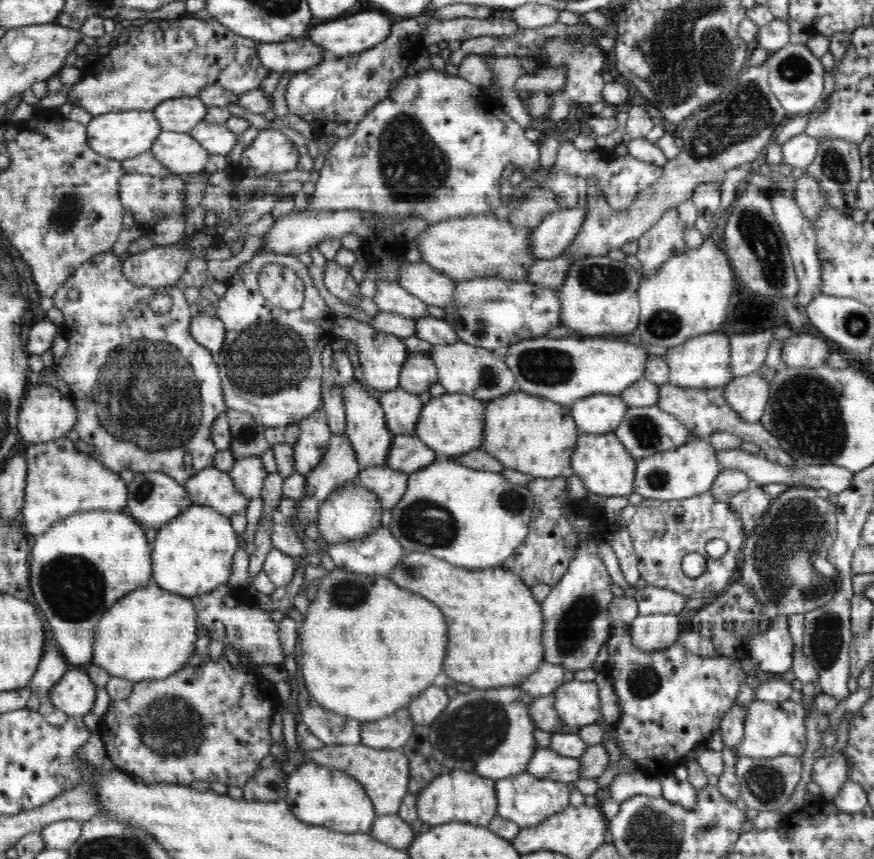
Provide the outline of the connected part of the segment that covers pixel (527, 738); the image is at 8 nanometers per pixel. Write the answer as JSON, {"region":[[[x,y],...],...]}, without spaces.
{"region":[[[518,686],[458,692],[430,724],[434,758],[447,772],[460,769],[494,780],[524,772],[529,758],[538,748],[533,735],[535,724],[527,711],[533,700],[534,696]]]}

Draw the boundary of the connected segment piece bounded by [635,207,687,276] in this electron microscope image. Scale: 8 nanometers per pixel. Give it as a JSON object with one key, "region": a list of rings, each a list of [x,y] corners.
{"region":[[[670,207],[639,239],[635,256],[641,262],[645,276],[651,275],[671,256],[683,253],[686,249],[684,231],[687,226],[679,217],[677,207]]]}

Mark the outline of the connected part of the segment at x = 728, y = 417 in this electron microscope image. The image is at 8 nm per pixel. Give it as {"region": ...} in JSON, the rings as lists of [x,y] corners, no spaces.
{"region":[[[666,383],[659,386],[660,397],[658,397],[657,406],[664,412],[676,416],[684,426],[689,429],[691,434],[699,438],[707,438],[712,436],[714,432],[728,432],[738,436],[743,442],[752,442],[761,448],[762,456],[771,462],[778,463],[784,467],[794,467],[798,462],[792,459],[780,447],[778,440],[772,434],[766,431],[766,428],[759,422],[747,422],[738,415],[724,398],[724,389],[722,387],[710,388],[684,388],[676,387],[673,384]]]}

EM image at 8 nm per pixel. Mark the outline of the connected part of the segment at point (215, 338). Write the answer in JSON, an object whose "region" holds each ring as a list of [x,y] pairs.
{"region":[[[199,312],[192,317],[189,331],[196,342],[199,342],[213,354],[218,354],[223,347],[226,327],[216,317],[202,316]]]}

